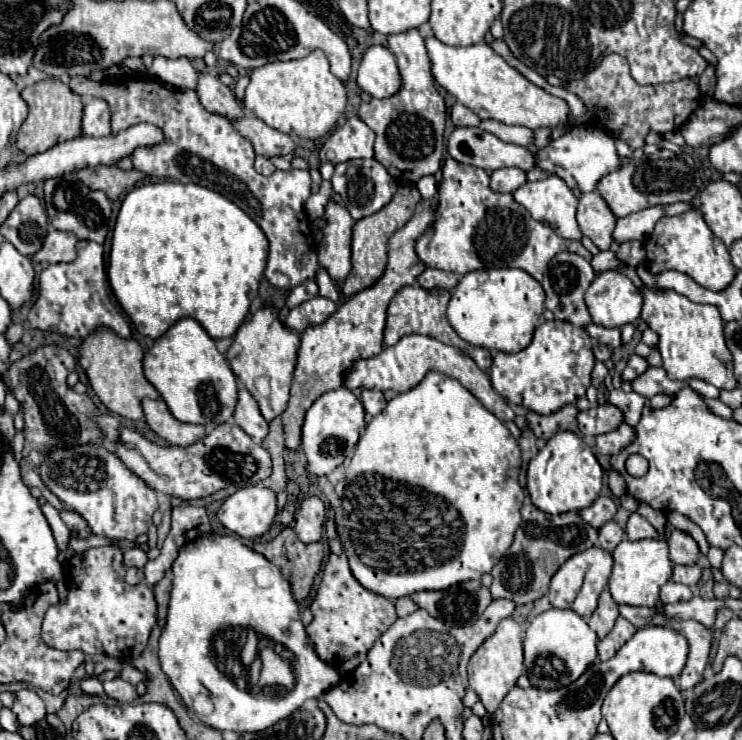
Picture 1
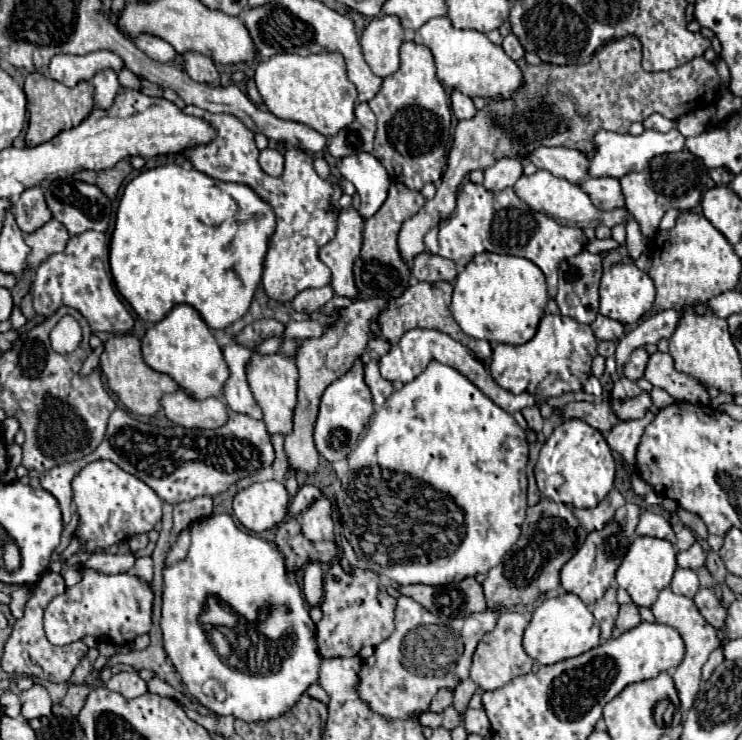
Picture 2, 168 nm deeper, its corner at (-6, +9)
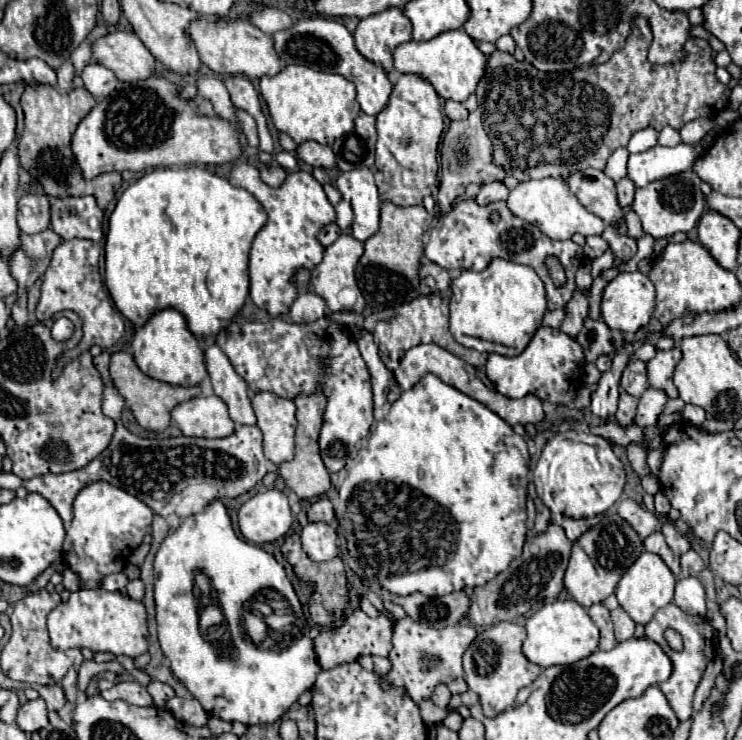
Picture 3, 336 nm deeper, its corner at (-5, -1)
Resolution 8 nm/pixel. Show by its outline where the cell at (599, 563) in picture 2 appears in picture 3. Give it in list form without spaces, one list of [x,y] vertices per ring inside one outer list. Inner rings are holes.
[[[609,509],[605,519],[593,525],[587,533],[583,533],[575,543],[571,551],[571,561],[565,571],[565,589],[567,593],[585,609],[593,603],[605,601],[619,583],[621,575],[635,563],[635,559],[641,555],[643,545],[639,535],[631,529],[631,525],[621,519],[615,509]]]

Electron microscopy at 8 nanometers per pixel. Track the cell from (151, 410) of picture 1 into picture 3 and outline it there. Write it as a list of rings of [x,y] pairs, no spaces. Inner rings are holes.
[[[193,397],[179,403],[171,411],[171,419],[177,423],[183,435],[189,437],[225,437],[233,433],[235,423],[227,413],[227,405],[217,397]]]

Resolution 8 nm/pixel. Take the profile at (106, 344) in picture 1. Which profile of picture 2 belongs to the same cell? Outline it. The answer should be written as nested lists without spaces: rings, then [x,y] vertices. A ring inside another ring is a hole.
[[[134,335],[110,337],[104,343],[104,353],[100,355],[100,365],[108,379],[108,387],[118,395],[118,399],[126,405],[126,409],[136,415],[146,415],[146,417],[156,415],[160,411],[162,395],[168,395],[168,393],[174,393],[180,389],[172,377],[158,373],[144,363],[142,351],[140,351],[140,339],[136,339]]]

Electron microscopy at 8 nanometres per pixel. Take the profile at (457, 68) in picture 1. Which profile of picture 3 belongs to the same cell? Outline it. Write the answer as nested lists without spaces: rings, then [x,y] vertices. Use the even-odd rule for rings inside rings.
[[[445,31],[429,41],[407,41],[393,51],[397,73],[419,73],[435,87],[437,95],[453,101],[467,101],[471,93],[475,93],[481,75],[485,73],[487,55],[479,51],[475,41],[463,31]]]

